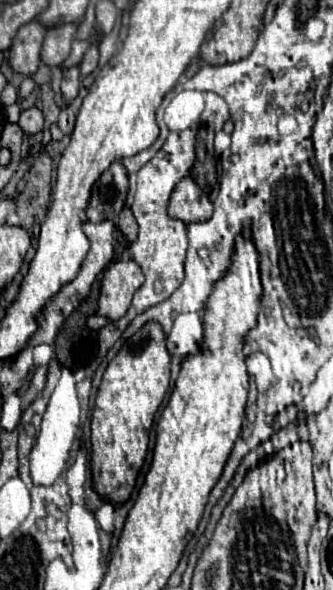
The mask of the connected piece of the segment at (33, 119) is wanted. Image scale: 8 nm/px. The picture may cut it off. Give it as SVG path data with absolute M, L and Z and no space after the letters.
M29 108L29 110L23 110L21 112L21 118L19 118L19 126L23 128L25 134L35 134L39 130L43 130L45 126L45 116L39 108Z

